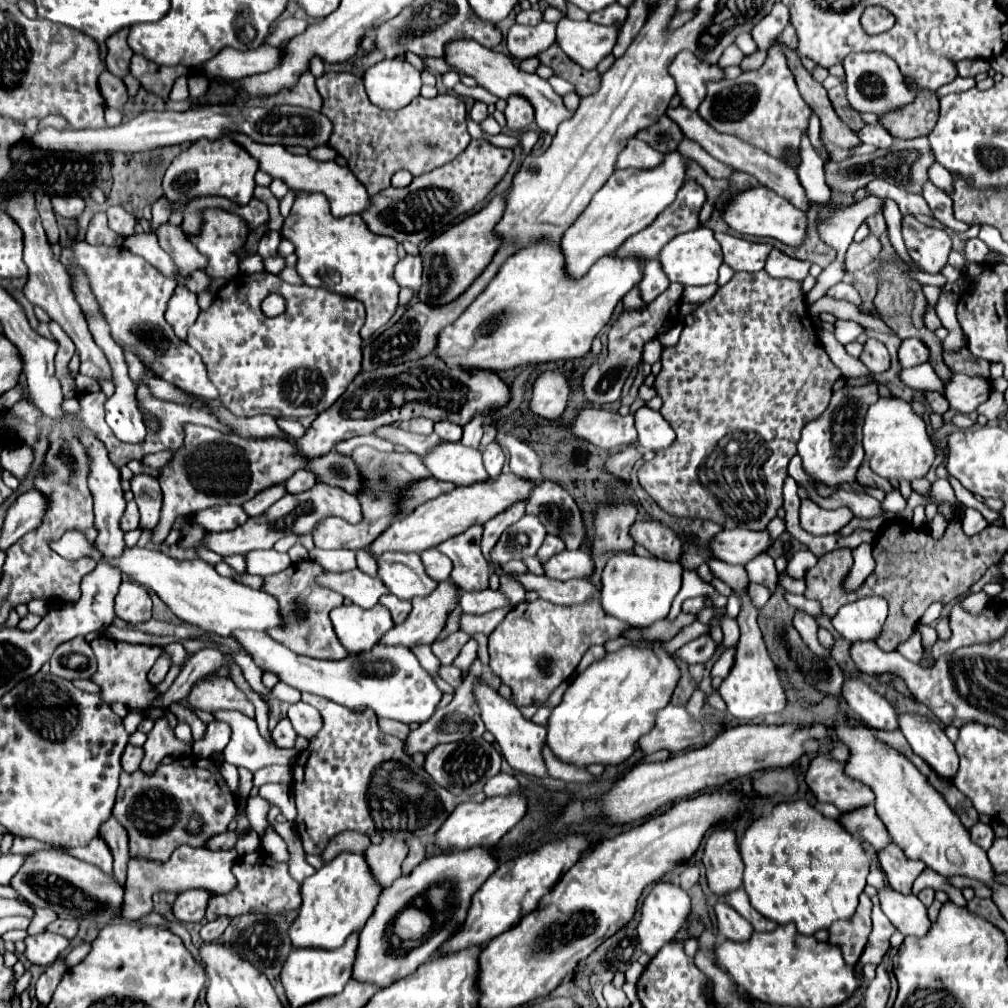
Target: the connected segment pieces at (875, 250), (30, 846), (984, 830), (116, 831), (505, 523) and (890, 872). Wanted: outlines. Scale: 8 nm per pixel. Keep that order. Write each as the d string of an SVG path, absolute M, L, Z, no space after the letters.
M867 236L861 244L853 242L845 254L845 272L855 272L873 262L881 252L881 242L875 236Z
M15 838L13 840L13 846L11 846L11 852L17 852L17 854L29 854L29 852L35 852L35 850L41 850L41 846L49 846L45 842L37 842L33 838Z
M977 822L977 824L973 824L973 826L969 828L969 832L971 832L971 840L973 840L975 844L979 844L983 850L987 850L987 848L991 846L993 838L995 838L993 828L991 828L989 824L985 824L985 822Z
M109 816L109 820L105 820L99 828L101 836L105 838L105 842L109 844L113 858L115 858L115 868L113 868L113 876L117 878L117 882L123 884L123 878L127 874L127 862L129 862L129 844L127 844L127 830L119 824L119 820L115 816Z
M519 502L519 506L511 506L511 510L505 510L505 514L499 514L499 518L491 518L489 522L485 522L485 532L483 532L483 542L481 542L481 552L485 556L485 560L491 564L491 548L497 544L499 536L513 524L517 522L521 516L525 514L525 502Z
M895 844L891 846L891 850L883 850L883 854L879 854L879 862L883 872L887 874L889 886L901 894L911 894L915 878L925 870L923 862L909 860Z

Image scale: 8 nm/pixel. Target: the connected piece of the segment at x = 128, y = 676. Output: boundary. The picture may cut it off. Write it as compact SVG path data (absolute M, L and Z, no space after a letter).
M95 638L91 644L97 644L97 672L93 682L101 686L101 696L109 702L125 702L131 708L147 710L157 694L153 692L153 686L147 682L147 674L155 660L159 658L159 650L143 646L143 644L127 644L127 642L111 642L107 638Z

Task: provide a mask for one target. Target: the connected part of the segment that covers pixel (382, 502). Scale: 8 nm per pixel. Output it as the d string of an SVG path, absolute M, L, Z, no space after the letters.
M359 446L353 450L353 458L365 478L365 490L359 494L359 502L363 506L363 522L349 524L339 518L325 518L321 520L313 530L313 542L321 550L335 550L335 548L347 548L347 550L359 550L367 548L383 530L389 528L389 524L395 520L395 504L399 498L399 490L413 484L415 480L421 480L427 474L423 460L417 454L401 454L401 452L377 452L371 446Z

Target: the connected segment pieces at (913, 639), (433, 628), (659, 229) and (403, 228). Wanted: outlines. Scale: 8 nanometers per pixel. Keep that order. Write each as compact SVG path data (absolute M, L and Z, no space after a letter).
M917 622L913 636L909 636L909 640L905 640L903 644L899 644L899 646L897 646L899 654L903 654L903 658L913 660L913 662L919 662L919 658L923 656L923 646L921 646L921 632L919 632L919 624L921 624L921 622Z
M451 580L439 582L439 586L437 586L431 594L413 598L413 610L411 610L411 614L407 616L407 620L405 620L403 624L391 628L391 630L381 638L381 642L383 642L383 644L389 644L389 646L401 644L401 646L409 646L409 648L419 646L419 644L433 644L433 642L437 640L439 632L445 628L449 614L457 608L459 598L461 598L461 592L459 592L457 584L453 584Z
M687 180L687 186L683 186L683 190L679 190L679 198L675 198L675 202L663 210L663 214L659 214L659 218L655 218L655 222L647 228L643 228L641 232L633 234L631 238L627 238L627 242L623 242L623 246L617 250L619 256L637 256L643 260L651 260L659 256L659 250L677 234L695 230L699 226L699 212L703 208L705 196L703 196L703 188L699 184L695 184L693 180Z
M471 140L459 158L435 168L433 172L413 178L407 188L389 186L377 196L371 196L369 206L363 210L361 218L373 234L389 236L397 244L411 242L419 246L423 240L447 230L457 222L457 218L481 204L493 186L503 178L511 160L513 152L509 148L497 148L485 140Z

